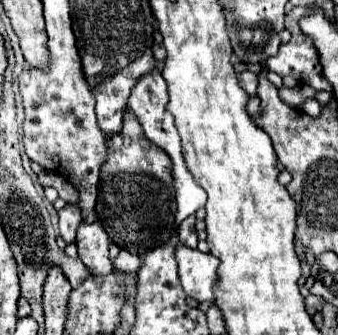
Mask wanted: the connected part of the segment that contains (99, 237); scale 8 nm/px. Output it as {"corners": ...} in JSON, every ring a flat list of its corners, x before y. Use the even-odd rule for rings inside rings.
{"corners":[[98,221,82,223,78,227,78,257,92,275,112,273,114,267,108,259,108,237]]}

